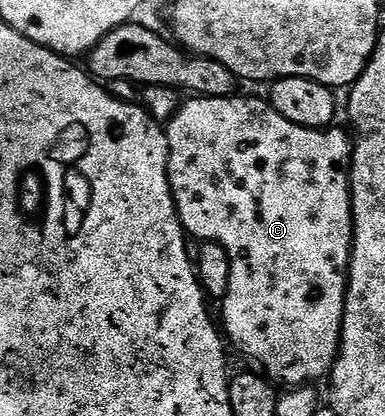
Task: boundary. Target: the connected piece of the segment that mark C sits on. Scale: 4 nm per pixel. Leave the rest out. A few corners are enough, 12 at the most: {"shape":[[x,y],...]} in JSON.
{"shape":[[266,99],[165,126],[224,333],[286,387],[333,370],[352,141]]}

